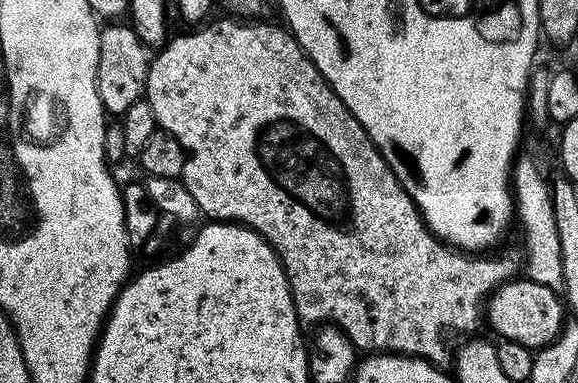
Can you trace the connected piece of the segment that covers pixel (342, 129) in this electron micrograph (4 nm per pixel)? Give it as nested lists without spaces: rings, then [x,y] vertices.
[[[265,19],[228,20],[210,20],[189,31],[193,33],[185,33],[182,37],[174,36],[166,40],[165,44],[156,50],[149,63],[144,100],[149,102],[151,111],[155,111],[158,126],[175,135],[175,139],[179,139],[183,147],[185,162],[180,181],[184,183],[206,218],[246,225],[276,251],[281,266],[285,268],[285,278],[293,296],[293,306],[302,322],[338,325],[359,351],[401,353],[405,357],[421,357],[438,367],[448,366],[451,361],[451,345],[449,349],[449,341],[445,336],[453,332],[465,333],[461,335],[473,335],[478,332],[477,324],[480,321],[482,324],[483,306],[489,294],[497,286],[514,280],[522,272],[522,254],[518,250],[516,253],[513,249],[505,249],[502,253],[494,252],[492,255],[474,255],[469,251],[458,251],[440,237],[436,237],[421,218],[421,211],[411,199],[411,195],[407,195],[407,191],[383,159],[381,150],[374,145],[365,128],[359,123],[359,119],[355,119],[355,115],[347,111],[343,99],[335,95],[327,79],[323,79],[319,67],[311,63],[311,59],[305,54],[303,47],[299,47],[299,43],[288,28],[280,24],[268,25]]]

